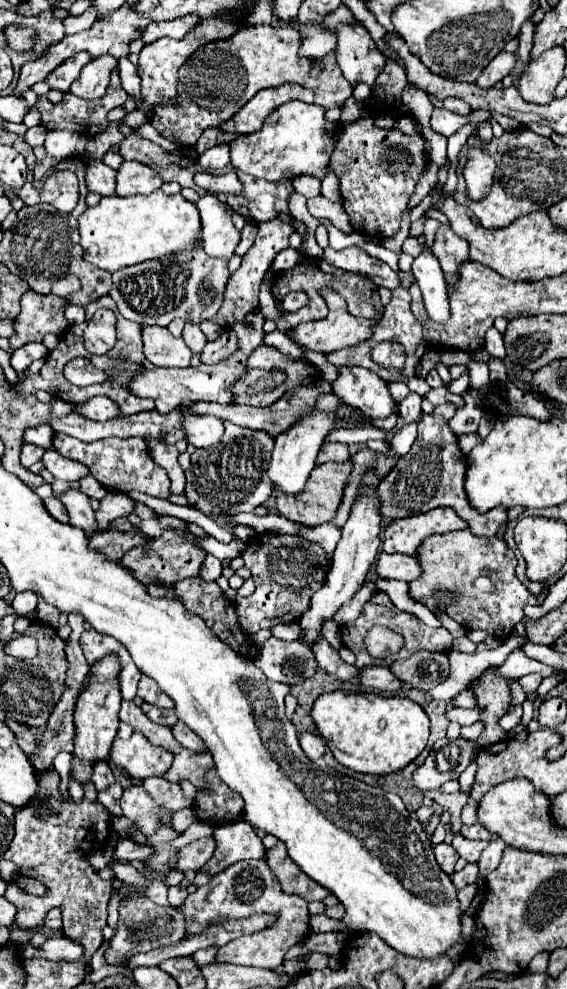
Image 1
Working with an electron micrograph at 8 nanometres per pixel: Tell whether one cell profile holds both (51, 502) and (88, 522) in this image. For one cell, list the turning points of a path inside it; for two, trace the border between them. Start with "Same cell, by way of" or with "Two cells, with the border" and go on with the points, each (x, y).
Two cells, with the border (55, 496), (58, 499), (60, 499), (60, 501), (62, 501), (62, 503), (66, 506), (66, 509), (69, 513), (69, 523)

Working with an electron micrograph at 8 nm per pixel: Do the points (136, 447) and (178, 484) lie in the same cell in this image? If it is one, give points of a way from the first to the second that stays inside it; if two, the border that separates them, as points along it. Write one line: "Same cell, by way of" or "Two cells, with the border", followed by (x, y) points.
Two cells, with the border (146, 440), (150, 457), (168, 473), (173, 493)

